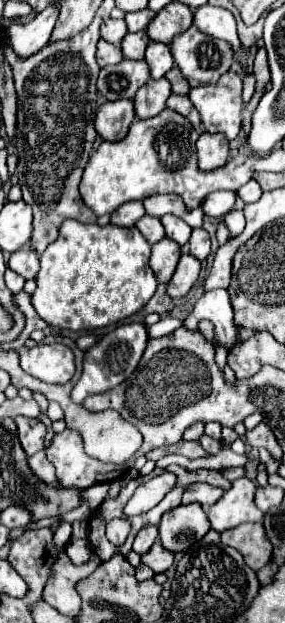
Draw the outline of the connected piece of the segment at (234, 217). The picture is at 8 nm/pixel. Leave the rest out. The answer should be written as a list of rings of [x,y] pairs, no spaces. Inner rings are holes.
[[[232,210],[232,212],[226,214],[224,222],[226,222],[226,228],[230,230],[230,236],[238,236],[238,234],[244,230],[244,212],[242,212],[242,210]],[[232,224],[234,224],[240,232],[238,232],[238,230],[232,230]]]

